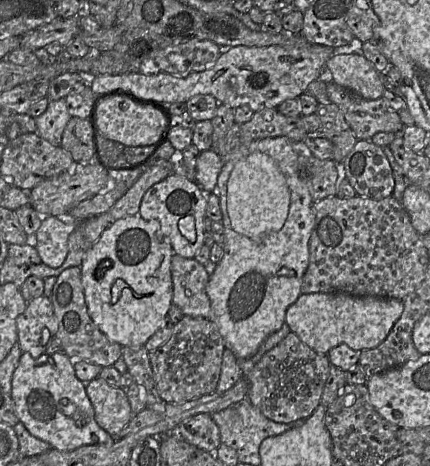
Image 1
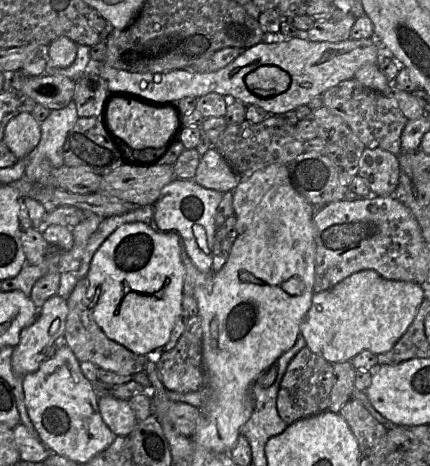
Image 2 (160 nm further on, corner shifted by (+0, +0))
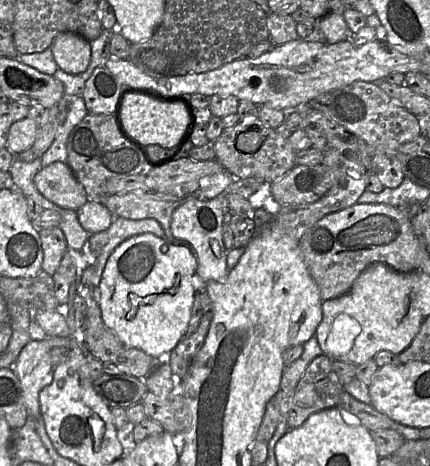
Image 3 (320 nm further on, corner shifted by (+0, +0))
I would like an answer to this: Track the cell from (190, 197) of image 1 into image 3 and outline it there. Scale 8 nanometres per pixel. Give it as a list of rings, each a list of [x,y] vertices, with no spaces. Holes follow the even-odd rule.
[[[257,178],[235,179],[217,197],[208,200],[188,197],[174,210],[170,225],[172,238],[179,243],[187,244],[195,253],[197,259],[196,276],[200,282],[224,280],[230,271],[227,266],[229,251],[223,243],[224,214],[229,211],[226,206],[226,196],[232,194],[247,199],[259,189],[262,183],[264,181]]]

